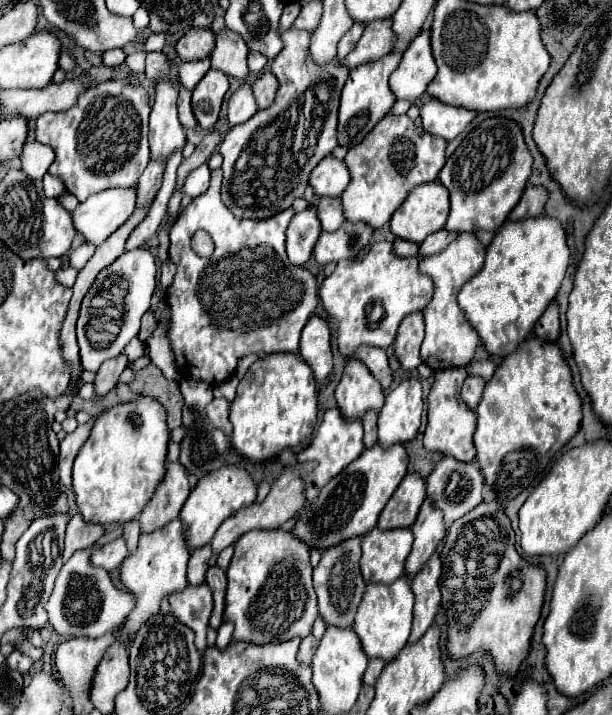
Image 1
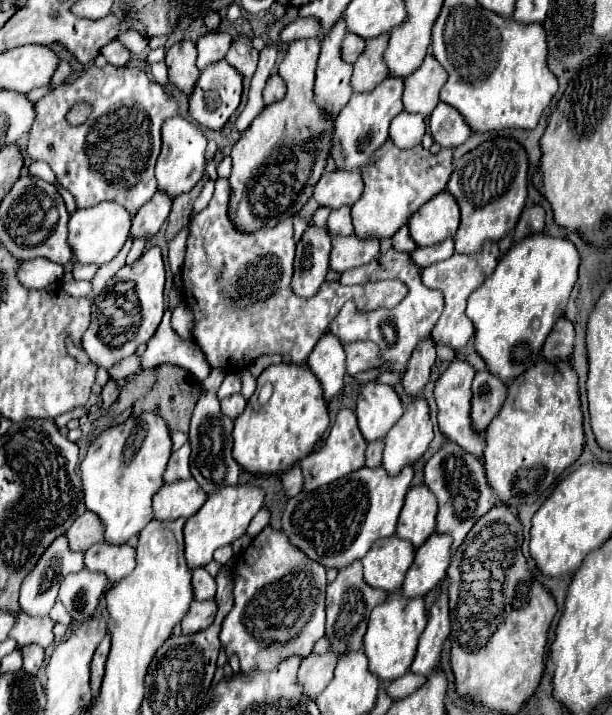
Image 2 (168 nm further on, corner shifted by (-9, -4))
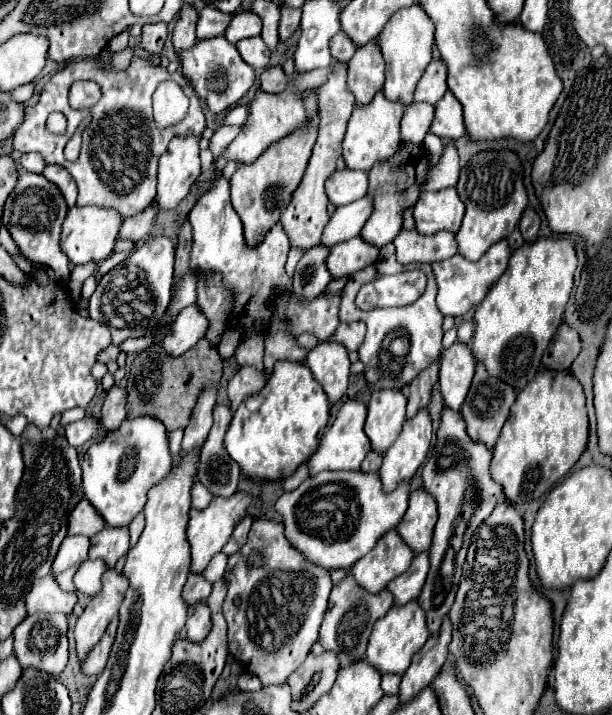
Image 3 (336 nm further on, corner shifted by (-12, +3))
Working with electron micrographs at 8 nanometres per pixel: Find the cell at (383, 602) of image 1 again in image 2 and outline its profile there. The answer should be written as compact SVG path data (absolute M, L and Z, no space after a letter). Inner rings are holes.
M395 592L389 594L389 598L379 604L369 618L367 634L365 634L365 654L369 658L369 670L379 676L383 682L391 682L399 676L403 676L415 656L419 636L423 634L427 624L427 614L425 614L425 600L423 598L405 598L403 594Z

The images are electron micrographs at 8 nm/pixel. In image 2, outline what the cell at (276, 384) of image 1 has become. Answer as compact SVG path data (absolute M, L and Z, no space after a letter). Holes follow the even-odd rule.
M280 363L269 366L257 378L257 388L249 406L235 418L233 458L243 470L253 474L281 474L313 452L329 426L327 402L319 380L306 364Z

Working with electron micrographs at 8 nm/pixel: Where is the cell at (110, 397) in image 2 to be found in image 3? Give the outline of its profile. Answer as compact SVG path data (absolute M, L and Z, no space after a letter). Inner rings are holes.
M114 385L106 399L104 399L104 405L102 405L102 425L106 431L112 431L116 429L124 419L126 419L126 389Z

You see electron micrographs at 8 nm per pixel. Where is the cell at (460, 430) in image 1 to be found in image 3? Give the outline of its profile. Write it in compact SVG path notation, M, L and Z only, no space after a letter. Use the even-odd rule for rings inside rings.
M454 343L440 353L440 393L444 407L460 413L474 377L474 357L464 343Z

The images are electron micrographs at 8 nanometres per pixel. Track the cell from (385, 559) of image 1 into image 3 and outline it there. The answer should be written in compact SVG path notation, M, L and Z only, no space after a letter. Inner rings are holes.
M392 529L380 537L376 547L366 557L350 567L350 573L360 587L370 593L378 593L410 567L414 555L416 553L412 553L412 549L402 541L398 531Z

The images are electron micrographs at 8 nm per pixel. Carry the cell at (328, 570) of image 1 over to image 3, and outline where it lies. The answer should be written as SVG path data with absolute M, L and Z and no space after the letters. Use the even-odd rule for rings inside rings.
M346 573L346 577L338 585L334 585L334 589L330 593L328 611L326 611L324 623L320 627L318 641L324 645L326 651L332 651L338 655L342 667L350 665L352 661L358 661L364 657L368 637L370 637L370 631L372 631L376 619L382 617L392 605L394 605L394 599L388 589L382 589L380 593L368 593L366 589L362 589L356 583L352 573Z

